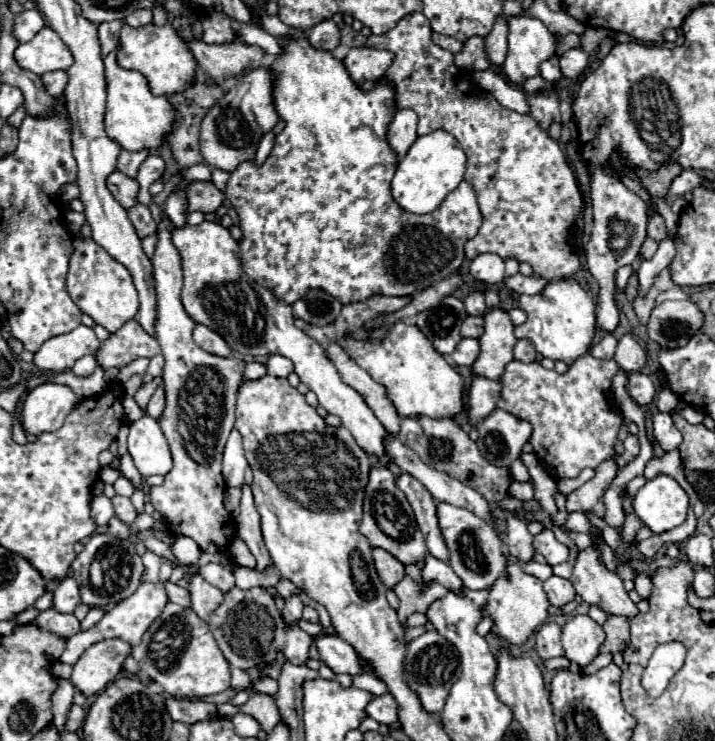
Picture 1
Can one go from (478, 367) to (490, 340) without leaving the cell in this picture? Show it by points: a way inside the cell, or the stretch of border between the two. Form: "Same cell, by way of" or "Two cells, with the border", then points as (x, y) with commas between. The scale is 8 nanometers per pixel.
Same cell, by way of (489, 354)

